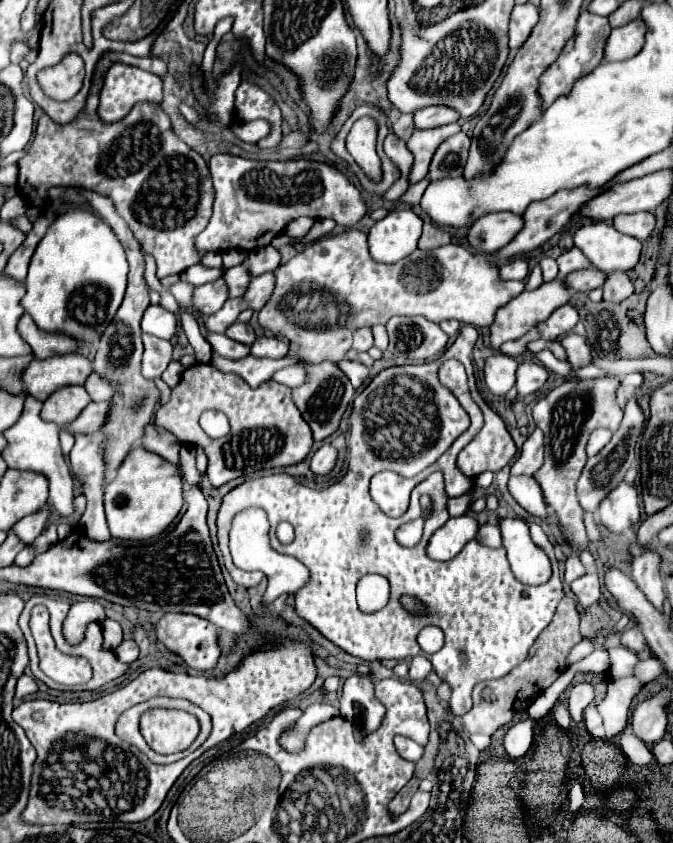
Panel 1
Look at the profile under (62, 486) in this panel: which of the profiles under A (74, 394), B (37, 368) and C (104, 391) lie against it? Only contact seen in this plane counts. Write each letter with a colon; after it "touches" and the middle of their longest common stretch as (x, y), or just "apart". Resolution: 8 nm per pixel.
A: touches (47, 420)
B: touches (36, 398)
C: apart

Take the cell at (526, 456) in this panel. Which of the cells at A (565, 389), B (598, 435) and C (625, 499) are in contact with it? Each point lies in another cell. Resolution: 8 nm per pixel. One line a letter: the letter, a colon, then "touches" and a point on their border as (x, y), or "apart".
A: touches (543, 449)
B: apart
C: apart

